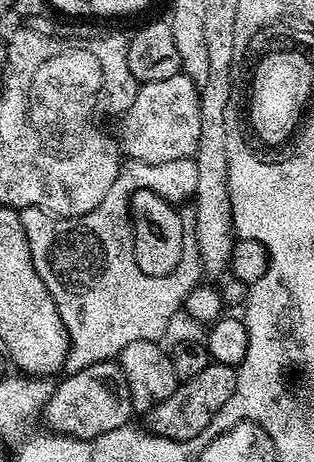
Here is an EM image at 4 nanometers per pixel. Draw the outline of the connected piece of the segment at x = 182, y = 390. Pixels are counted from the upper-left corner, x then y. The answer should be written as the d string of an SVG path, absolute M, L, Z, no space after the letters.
M207 364L205 370L201 370L201 374L179 383L173 394L165 398L165 402L146 412L146 431L170 440L197 438L197 434L201 434L201 430L205 430L205 426L213 422L213 414L217 414L217 410L221 410L221 406L229 402L229 394L233 394L233 386L237 386L235 373L236 369L230 364Z

